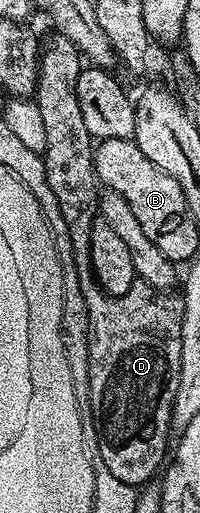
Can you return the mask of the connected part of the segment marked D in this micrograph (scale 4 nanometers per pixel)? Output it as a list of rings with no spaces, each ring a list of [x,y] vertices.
[[[57,32],[51,33],[51,35],[51,38],[48,39],[47,42],[43,41],[40,46],[36,101],[42,113],[44,128],[48,135],[48,144],[46,145],[46,153],[44,155],[46,171],[48,172],[48,188],[52,188],[52,196],[56,196],[56,200],[60,204],[60,216],[64,216],[64,224],[68,227],[68,240],[72,240],[72,256],[76,264],[76,276],[80,280],[80,288],[84,292],[84,300],[88,304],[88,316],[90,317],[88,384],[90,385],[90,403],[92,404],[92,412],[94,413],[94,424],[98,428],[98,451],[104,460],[104,464],[108,464],[108,472],[112,472],[112,476],[116,476],[116,480],[124,480],[124,484],[128,484],[135,488],[141,488],[155,477],[154,473],[156,473],[158,469],[158,473],[163,469],[164,463],[168,458],[168,450],[166,454],[166,437],[172,434],[170,417],[172,416],[174,401],[176,400],[176,390],[180,384],[182,303],[175,295],[173,298],[173,293],[167,292],[165,289],[158,289],[154,286],[150,286],[148,283],[141,280],[135,280],[132,284],[132,288],[128,288],[128,292],[124,292],[124,296],[116,296],[114,298],[111,294],[105,294],[94,280],[94,269],[90,264],[90,237],[92,236],[94,223],[99,217],[100,183],[98,181],[98,173],[94,171],[96,142],[95,139],[91,138],[88,127],[84,124],[84,115],[80,113],[80,100],[76,100],[76,80],[80,76],[82,69],[84,69],[84,59],[80,51],[76,48],[76,44],[72,44],[72,40],[68,40],[68,36],[64,36]]]

